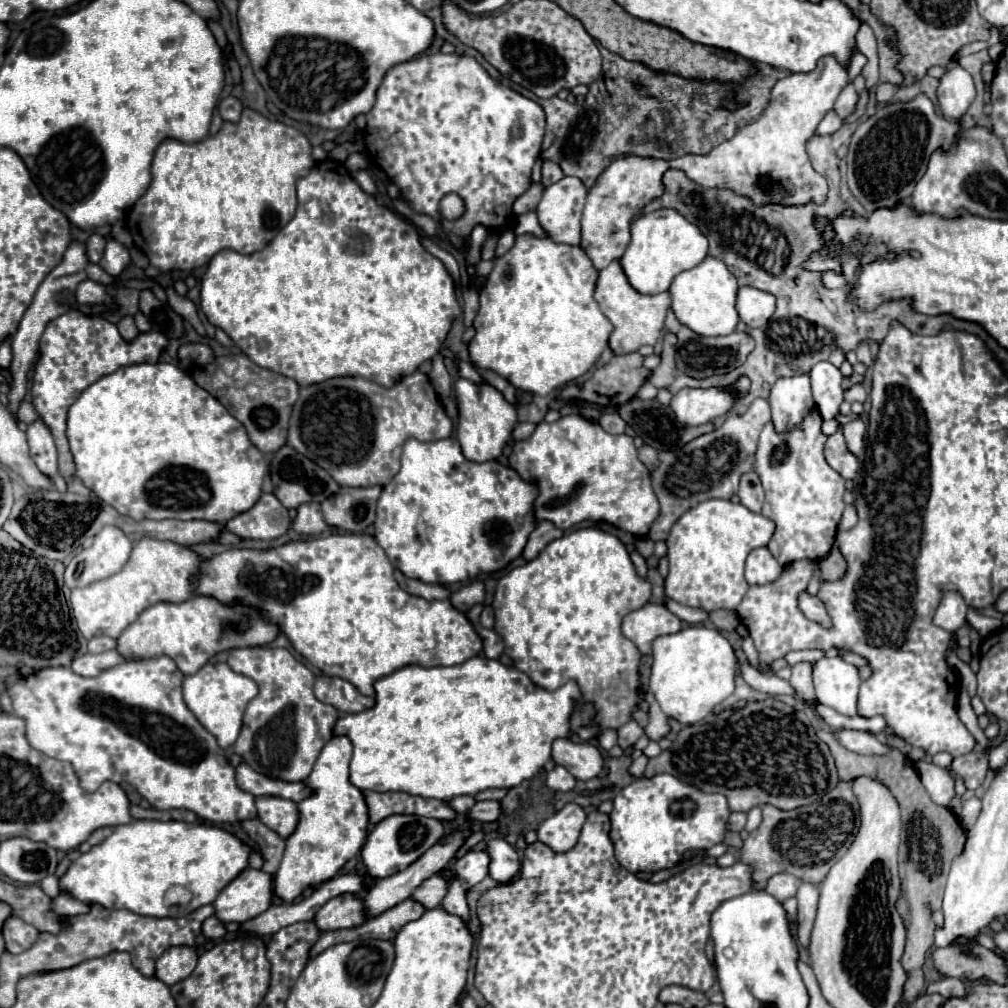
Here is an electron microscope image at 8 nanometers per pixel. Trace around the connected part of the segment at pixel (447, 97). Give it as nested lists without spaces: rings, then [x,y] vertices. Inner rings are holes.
[[[431,53],[397,63],[385,73],[383,83],[377,89],[377,101],[367,113],[365,147],[371,159],[399,187],[401,197],[415,213],[433,217],[441,233],[469,239],[477,225],[483,225],[497,235],[511,231],[517,225],[513,203],[531,187],[531,169],[541,153],[543,135],[545,113],[539,103],[497,83],[475,57]],[[447,193],[457,193],[465,201],[467,211],[457,221],[447,221],[439,215],[439,201]]]

